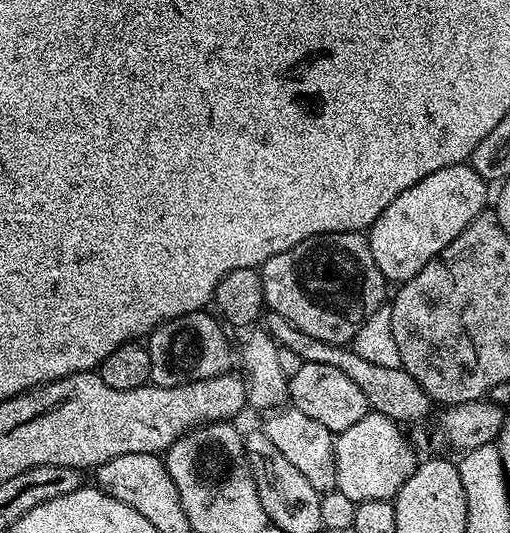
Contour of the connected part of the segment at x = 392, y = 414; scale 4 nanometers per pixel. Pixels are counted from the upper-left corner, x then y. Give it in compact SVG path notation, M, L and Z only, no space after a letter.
M268 311L265 316L266 320L266 331L275 339L275 343L280 348L293 350L305 364L334 366L336 370L349 374L349 378L353 378L353 382L357 382L357 386L361 386L361 392L365 394L368 405L374 411L396 422L423 420L427 415L429 415L428 417L432 415L433 402L425 394L425 390L421 390L417 378L413 378L413 374L409 374L403 367L377 366L376 362L367 362L364 358L359 357L350 347L309 338L309 334L305 334L305 330L293 326L293 322L289 322L289 318L284 318L276 312Z

